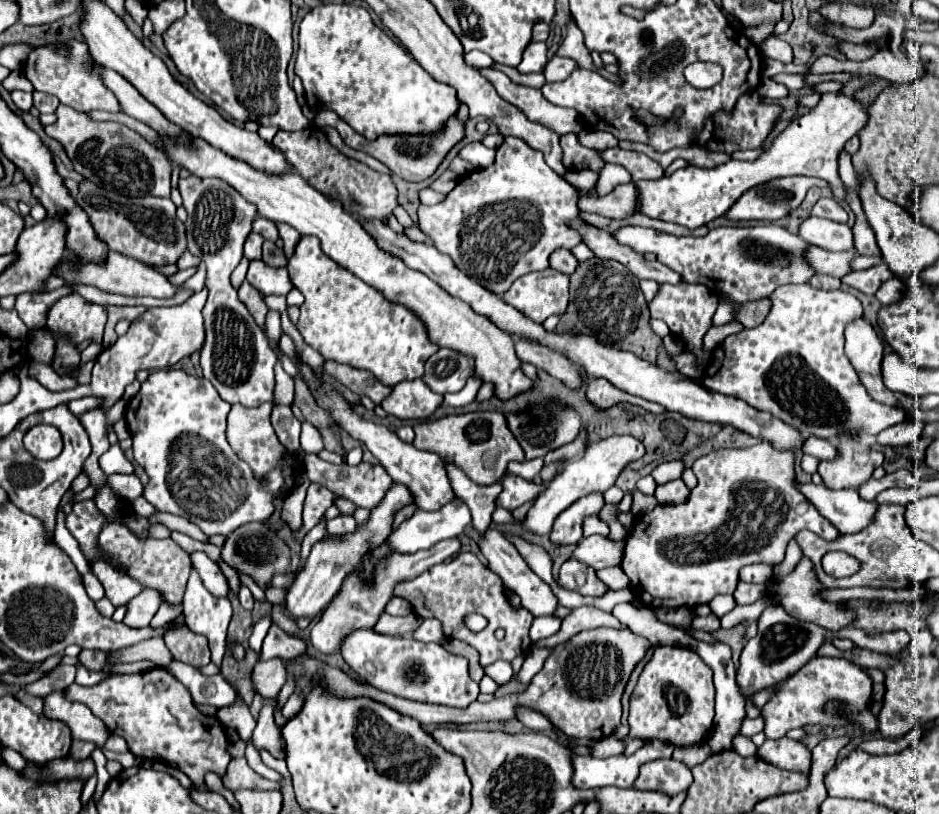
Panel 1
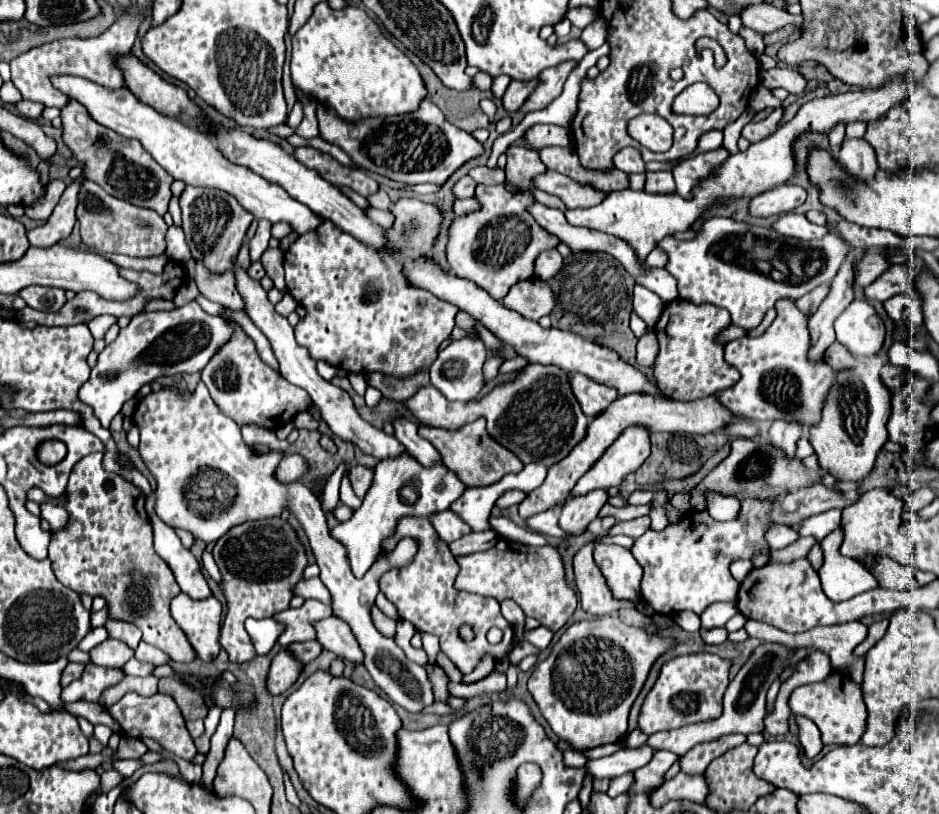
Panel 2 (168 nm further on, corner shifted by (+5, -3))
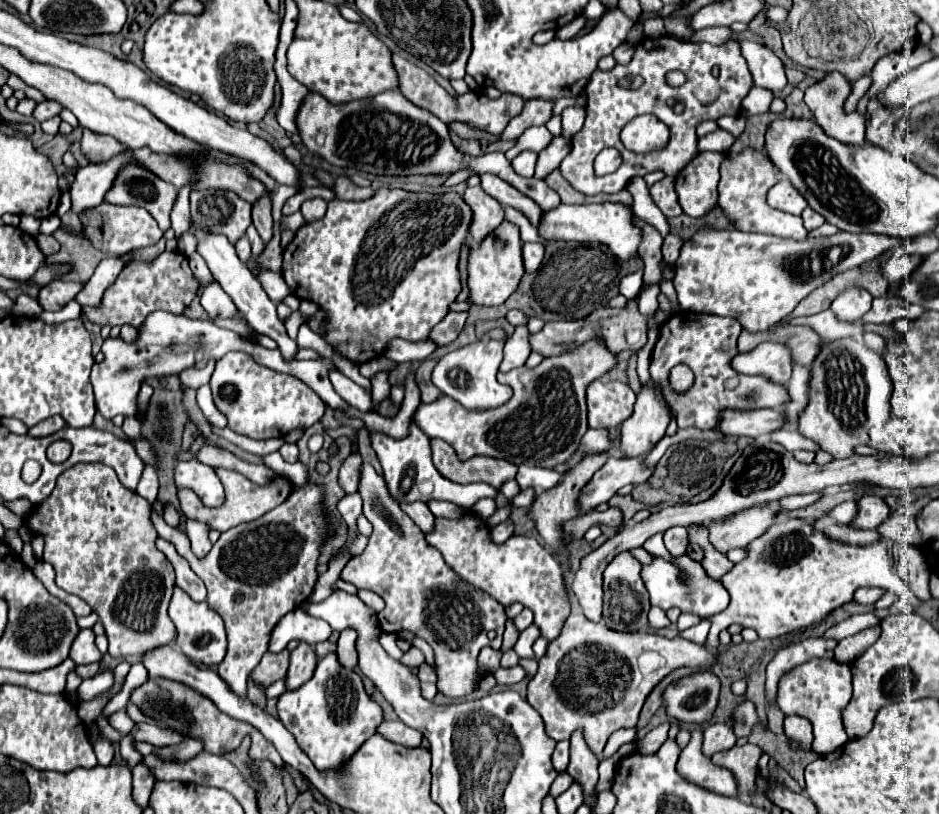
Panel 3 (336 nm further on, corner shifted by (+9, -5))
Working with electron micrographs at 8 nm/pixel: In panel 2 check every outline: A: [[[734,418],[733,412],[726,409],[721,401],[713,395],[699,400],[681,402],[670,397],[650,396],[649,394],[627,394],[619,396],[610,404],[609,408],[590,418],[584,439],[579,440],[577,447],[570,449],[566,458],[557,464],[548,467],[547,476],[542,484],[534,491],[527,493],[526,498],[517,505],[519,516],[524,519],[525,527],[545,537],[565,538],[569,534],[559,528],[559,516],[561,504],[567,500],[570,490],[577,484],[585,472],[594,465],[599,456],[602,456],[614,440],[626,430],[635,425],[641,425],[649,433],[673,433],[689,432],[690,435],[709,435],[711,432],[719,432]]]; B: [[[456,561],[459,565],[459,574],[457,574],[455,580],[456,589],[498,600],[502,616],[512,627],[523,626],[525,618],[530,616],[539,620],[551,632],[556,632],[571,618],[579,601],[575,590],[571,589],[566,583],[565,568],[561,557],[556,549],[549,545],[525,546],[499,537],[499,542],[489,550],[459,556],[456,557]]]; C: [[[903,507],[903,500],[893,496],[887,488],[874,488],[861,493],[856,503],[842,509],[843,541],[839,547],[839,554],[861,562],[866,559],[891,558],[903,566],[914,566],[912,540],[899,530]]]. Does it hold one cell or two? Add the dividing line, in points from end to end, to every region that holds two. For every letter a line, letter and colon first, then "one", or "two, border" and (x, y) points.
A: two, border (559, 506), (550, 507), (524, 519)
B: two, border (499, 602), (502, 599), (510, 598), (527, 616)
C: one

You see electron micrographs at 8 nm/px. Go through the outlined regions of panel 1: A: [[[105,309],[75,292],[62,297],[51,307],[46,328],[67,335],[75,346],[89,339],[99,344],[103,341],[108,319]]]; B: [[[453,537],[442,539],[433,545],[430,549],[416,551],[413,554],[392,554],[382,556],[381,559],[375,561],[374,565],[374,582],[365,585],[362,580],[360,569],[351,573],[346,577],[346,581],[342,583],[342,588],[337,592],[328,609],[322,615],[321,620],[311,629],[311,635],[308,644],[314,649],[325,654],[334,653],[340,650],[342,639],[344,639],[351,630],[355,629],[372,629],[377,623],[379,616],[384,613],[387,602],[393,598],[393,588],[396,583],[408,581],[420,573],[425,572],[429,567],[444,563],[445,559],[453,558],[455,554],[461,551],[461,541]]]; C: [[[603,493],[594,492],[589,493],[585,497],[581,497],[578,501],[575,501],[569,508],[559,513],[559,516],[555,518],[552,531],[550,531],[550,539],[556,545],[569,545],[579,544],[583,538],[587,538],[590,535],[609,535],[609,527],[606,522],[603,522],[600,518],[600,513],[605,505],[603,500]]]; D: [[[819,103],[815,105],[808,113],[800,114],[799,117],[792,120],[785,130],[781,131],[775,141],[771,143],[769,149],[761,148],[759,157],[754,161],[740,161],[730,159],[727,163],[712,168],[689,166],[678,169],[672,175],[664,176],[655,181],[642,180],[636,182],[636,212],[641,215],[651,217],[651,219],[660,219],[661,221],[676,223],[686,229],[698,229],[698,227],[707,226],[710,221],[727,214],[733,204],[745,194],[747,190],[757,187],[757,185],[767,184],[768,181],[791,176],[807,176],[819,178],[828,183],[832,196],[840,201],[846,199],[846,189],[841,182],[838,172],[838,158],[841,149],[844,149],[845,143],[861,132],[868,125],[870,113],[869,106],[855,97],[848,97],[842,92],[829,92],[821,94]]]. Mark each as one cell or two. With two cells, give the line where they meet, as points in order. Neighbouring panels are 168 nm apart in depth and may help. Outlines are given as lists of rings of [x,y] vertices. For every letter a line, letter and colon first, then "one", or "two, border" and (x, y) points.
A: one
B: one
C: two, border (598, 515), (590, 515), (582, 522), (584, 537)
D: one

